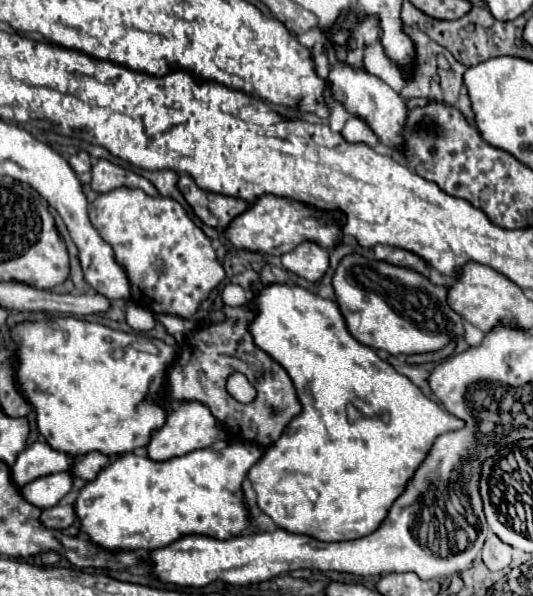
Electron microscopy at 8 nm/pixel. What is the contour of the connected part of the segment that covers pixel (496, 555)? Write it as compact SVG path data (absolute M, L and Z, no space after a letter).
M489 532L485 546L483 546L483 562L489 570L503 570L511 562L511 552L513 548L505 542L501 542L493 532Z

